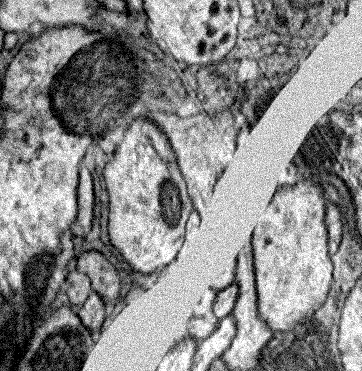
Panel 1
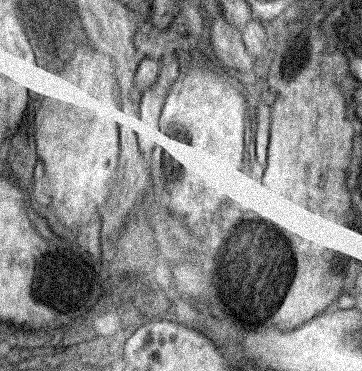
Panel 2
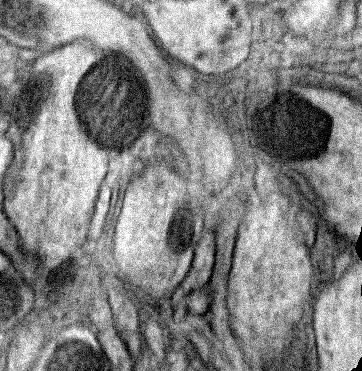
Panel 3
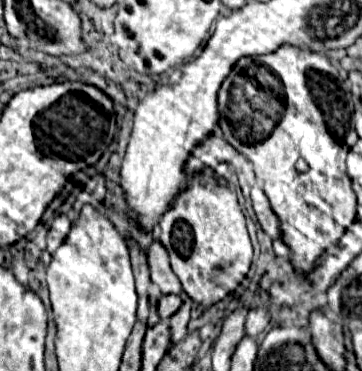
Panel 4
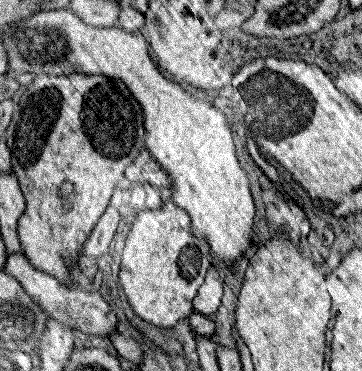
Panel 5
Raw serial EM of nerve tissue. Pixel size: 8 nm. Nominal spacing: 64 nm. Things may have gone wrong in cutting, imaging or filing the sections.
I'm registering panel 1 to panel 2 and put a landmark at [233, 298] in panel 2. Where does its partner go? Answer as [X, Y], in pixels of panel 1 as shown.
[121, 71]

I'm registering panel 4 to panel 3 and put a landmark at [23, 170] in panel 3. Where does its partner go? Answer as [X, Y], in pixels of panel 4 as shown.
[338, 170]

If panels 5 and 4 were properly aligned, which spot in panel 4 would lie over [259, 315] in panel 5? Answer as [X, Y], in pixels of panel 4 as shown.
[116, 302]

